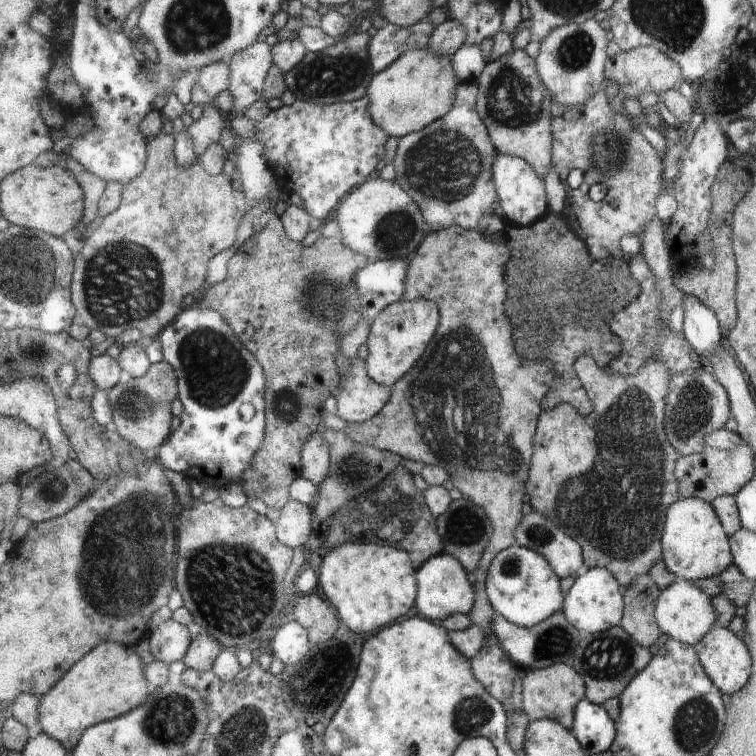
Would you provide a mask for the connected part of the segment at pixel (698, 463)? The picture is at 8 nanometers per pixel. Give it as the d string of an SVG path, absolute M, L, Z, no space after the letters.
M738 444L734 450L705 449L703 452L680 456L676 465L677 482L680 484L681 498L700 498L712 503L716 498L732 496L741 493L746 482L753 481L754 452L750 446Z

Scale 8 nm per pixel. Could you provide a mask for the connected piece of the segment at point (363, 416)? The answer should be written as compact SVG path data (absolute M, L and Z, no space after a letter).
M358 356L352 358L352 364L348 364L348 374L341 376L341 384L335 393L336 398L336 416L346 421L346 423L362 423L370 421L370 418L377 417L384 407L389 403L392 397L391 388L376 383L366 371L366 364Z

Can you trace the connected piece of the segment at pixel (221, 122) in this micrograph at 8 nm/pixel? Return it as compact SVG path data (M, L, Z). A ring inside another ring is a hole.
M207 105L202 116L194 120L186 129L192 138L194 153L200 156L210 144L218 143L220 134L226 127L228 127L228 122L224 113L213 105Z

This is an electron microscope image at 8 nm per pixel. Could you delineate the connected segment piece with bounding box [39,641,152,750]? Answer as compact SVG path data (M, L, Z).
M115 641L104 642L93 653L82 658L82 661L78 662L78 665L74 666L53 690L50 690L50 693L42 696L39 713L43 732L64 744L68 750L77 749L90 728L125 716L149 701L152 686L146 676L146 668L142 658L134 652L134 647L130 648Z

